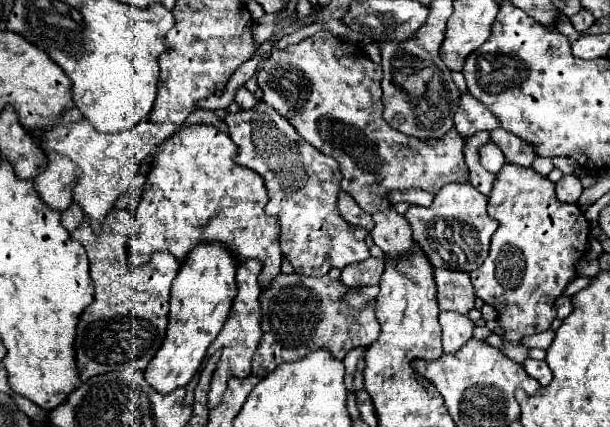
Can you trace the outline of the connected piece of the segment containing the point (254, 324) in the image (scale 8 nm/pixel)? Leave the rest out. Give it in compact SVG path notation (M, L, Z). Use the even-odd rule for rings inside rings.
M248 260L246 264L240 264L236 270L236 284L238 284L238 294L234 298L230 316L224 324L224 328L220 330L220 334L216 336L216 340L212 342L212 346L208 348L208 356L212 356L216 350L222 352L218 368L212 376L212 386L210 386L210 394L208 394L208 408L216 408L222 402L222 394L226 392L226 384L228 378L238 376L238 378L246 378L250 376L250 360L254 354L254 348L258 346L258 336L262 336L260 330L260 286L258 286L258 274L262 270L262 262L260 260Z

